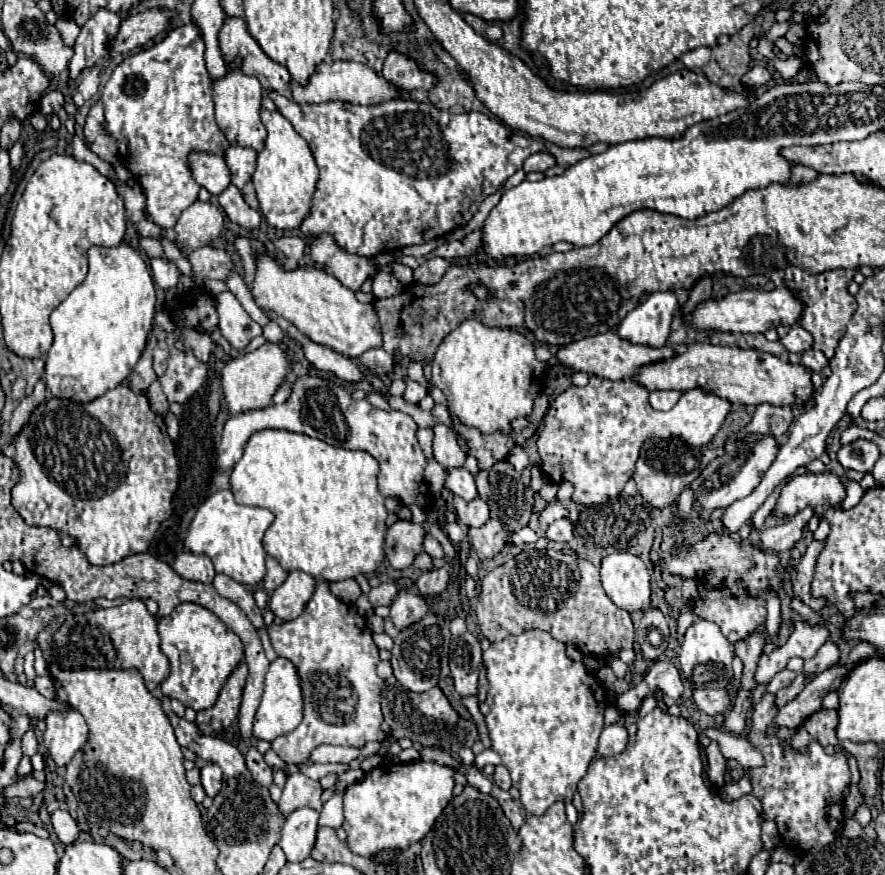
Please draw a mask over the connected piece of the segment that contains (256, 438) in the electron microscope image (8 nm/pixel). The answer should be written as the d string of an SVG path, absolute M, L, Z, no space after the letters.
M265 429L249 437L243 457L231 471L231 491L237 503L255 503L275 515L273 525L263 537L267 555L275 557L287 571L303 571L323 581L343 581L357 575L373 573L385 559L383 537L385 537L385 497L377 489L379 465L367 451L351 451L327 445L319 439Z

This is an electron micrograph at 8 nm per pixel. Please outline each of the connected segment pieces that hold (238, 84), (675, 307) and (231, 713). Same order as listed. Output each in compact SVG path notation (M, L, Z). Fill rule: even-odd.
M237 57L233 65L227 69L227 75L221 79L215 79L211 85L213 91L213 103L215 103L215 117L219 129L225 133L229 143L235 145L245 145L255 151L263 147L263 139L267 135L261 119L259 119L259 109L261 109L261 85L255 77L249 77L241 71L241 59Z
M651 293L635 311L631 311L617 327L617 335L631 343L663 347L671 333L671 321L681 309L677 297L671 293Z
M241 661L225 681L215 705L211 709L197 713L195 725L201 735L213 735L215 731L229 727L237 719L245 679L247 679L247 665L245 661Z

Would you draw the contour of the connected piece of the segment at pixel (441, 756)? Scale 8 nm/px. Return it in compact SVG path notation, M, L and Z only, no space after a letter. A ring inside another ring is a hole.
M423 747L419 753L421 753L421 759L423 759L423 761L437 759L439 763L445 763L445 765L449 765L449 767L453 767L453 769L459 769L459 759L451 757L449 753L445 753L445 751L439 749L439 747Z

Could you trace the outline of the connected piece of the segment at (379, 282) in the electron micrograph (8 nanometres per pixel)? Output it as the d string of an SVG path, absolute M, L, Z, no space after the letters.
M381 271L381 273L377 275L377 279L373 281L373 295L375 295L377 299L395 297L395 295L401 295L401 291L403 291L401 283L399 283L393 275L389 275L389 273L385 273L385 271Z

